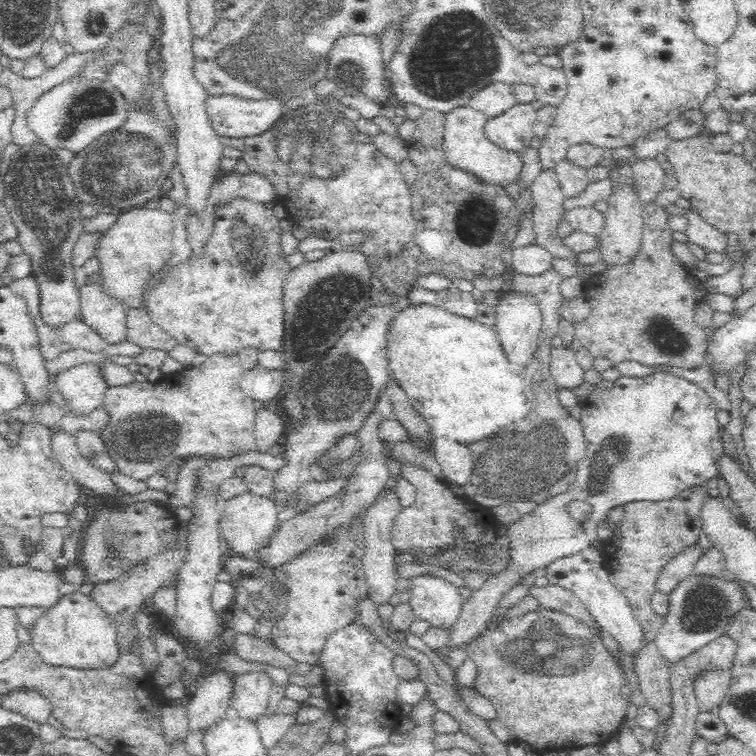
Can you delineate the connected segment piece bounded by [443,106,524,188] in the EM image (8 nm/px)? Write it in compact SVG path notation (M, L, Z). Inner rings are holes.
M460 107L446 115L446 134L444 134L444 152L448 162L457 169L466 171L484 186L496 185L504 188L512 182L517 182L522 172L522 158L517 152L512 152L507 148L496 146L488 140L485 134L485 126L489 117L473 108Z

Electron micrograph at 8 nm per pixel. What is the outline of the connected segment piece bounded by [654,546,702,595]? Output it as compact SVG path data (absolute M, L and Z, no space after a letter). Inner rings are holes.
M698 546L672 559L656 576L655 591L672 594L680 582L690 577L692 568L701 555L701 548Z

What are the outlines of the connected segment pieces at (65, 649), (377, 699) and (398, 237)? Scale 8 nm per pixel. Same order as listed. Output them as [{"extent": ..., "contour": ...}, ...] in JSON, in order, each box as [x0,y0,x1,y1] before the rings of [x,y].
[{"extent":[29,591,121,671],"contour":[[[80,591],[63,596],[60,606],[46,610],[29,633],[34,650],[51,666],[95,671],[112,668],[121,659],[116,621]]]},{"extent":[320,622,400,753],"contour":[[[356,622],[333,632],[324,644],[320,657],[324,674],[322,684],[325,685],[325,697],[335,709],[333,714],[336,716],[337,724],[347,729],[346,743],[352,753],[362,753],[370,748],[386,745],[389,743],[389,735],[396,729],[399,720],[396,690],[400,680],[392,670],[394,656],[395,654],[381,640],[374,637],[370,631],[366,631],[363,624]]]},{"extent":[243,106,416,269],"contour":[[[306,106],[298,112],[294,110],[292,120],[283,119],[264,135],[244,139],[244,146],[243,161],[252,173],[268,180],[288,217],[302,226],[306,233],[336,236],[346,230],[369,230],[373,235],[358,249],[368,256],[373,269],[386,252],[398,252],[410,242],[416,219],[409,185],[400,175],[396,163],[376,150],[372,137],[357,131],[354,123],[345,119],[340,111],[322,106]]]}]

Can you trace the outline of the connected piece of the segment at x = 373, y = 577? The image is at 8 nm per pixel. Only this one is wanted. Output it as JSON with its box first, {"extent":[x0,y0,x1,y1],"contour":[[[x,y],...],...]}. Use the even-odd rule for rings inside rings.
{"extent":[363,484,404,607],"contour":[[[388,484],[382,488],[381,494],[375,499],[375,502],[368,506],[364,511],[364,529],[366,552],[363,556],[363,567],[367,576],[367,581],[370,587],[369,600],[375,603],[376,606],[385,607],[388,605],[389,599],[395,593],[396,579],[395,561],[396,549],[392,541],[392,528],[396,516],[402,512],[404,508],[400,504],[396,486],[388,487]]]}

